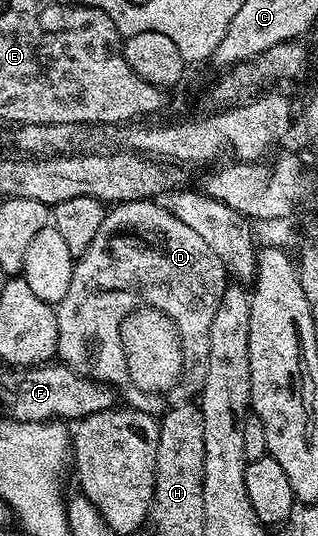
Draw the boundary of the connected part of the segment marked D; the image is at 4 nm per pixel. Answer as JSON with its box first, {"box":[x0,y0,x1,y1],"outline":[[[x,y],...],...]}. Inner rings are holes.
{"box":[55,201,226,412],"outline":[[[159,201],[121,202],[113,205],[105,213],[102,228],[98,228],[98,236],[94,236],[90,248],[85,254],[79,255],[78,261],[73,265],[70,288],[64,299],[55,307],[56,319],[58,320],[58,348],[56,353],[59,361],[83,378],[93,378],[96,382],[105,382],[107,386],[116,391],[123,401],[125,398],[128,401],[125,403],[133,410],[143,410],[145,412],[163,412],[167,410],[170,404],[183,399],[185,397],[184,390],[188,390],[192,386],[191,376],[184,374],[184,337],[188,334],[188,330],[184,325],[188,322],[188,314],[200,309],[204,316],[211,316],[216,311],[218,286],[215,286],[212,282],[221,281],[220,283],[223,283],[225,281],[223,278],[226,278],[224,265],[220,257],[210,248],[210,244],[206,244],[206,240],[202,240],[202,236],[198,236],[198,232],[194,232],[194,228],[186,228],[186,224],[182,224],[182,220],[178,220],[178,216],[171,214],[165,206],[160,205]],[[144,333],[153,334],[160,342],[156,342],[151,346],[150,343],[144,342]]]}

